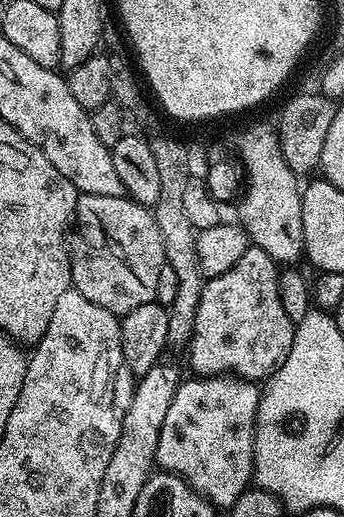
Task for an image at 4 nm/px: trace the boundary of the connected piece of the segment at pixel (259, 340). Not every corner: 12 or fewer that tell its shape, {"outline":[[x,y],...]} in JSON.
{"outline":[[265,249],[204,282],[196,376],[266,381],[295,324]]}

